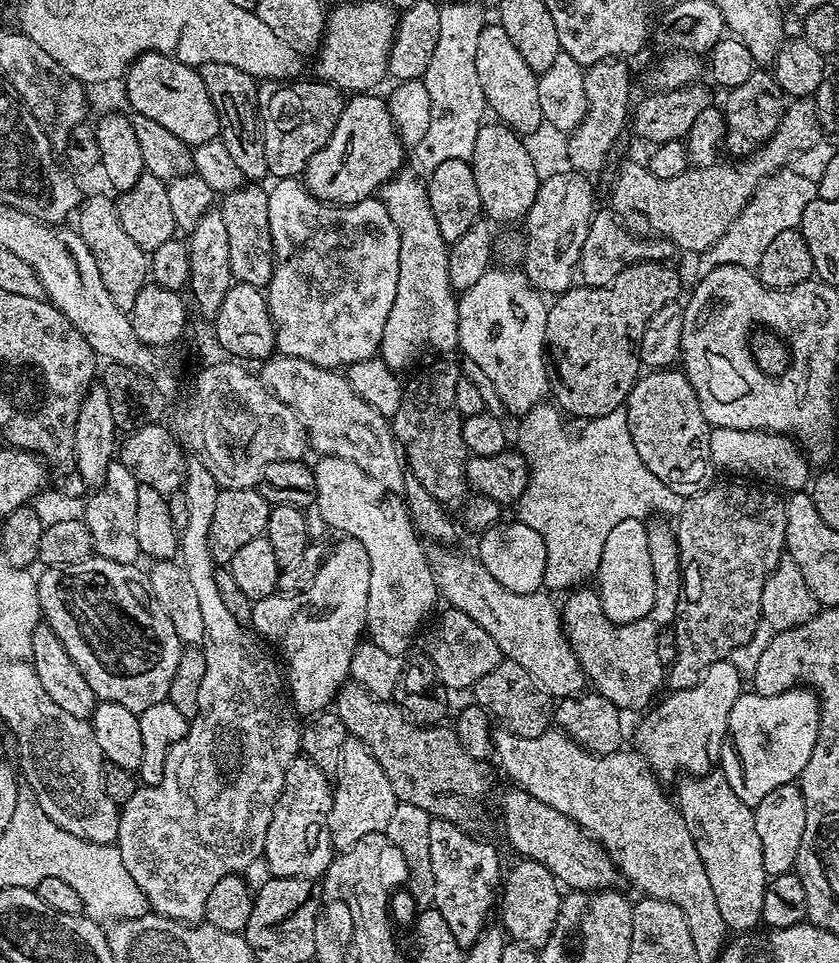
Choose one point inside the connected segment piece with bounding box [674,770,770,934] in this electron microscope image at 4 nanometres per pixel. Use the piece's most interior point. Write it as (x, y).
(722, 826)

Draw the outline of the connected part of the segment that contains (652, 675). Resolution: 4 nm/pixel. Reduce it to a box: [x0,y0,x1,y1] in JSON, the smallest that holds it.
[562,542,680,713]

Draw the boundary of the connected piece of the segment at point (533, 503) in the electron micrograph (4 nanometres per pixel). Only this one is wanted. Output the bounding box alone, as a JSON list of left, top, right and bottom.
[514,401,684,590]

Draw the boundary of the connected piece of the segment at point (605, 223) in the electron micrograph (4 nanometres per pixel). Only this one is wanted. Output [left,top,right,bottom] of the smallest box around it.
[578,211,677,288]

